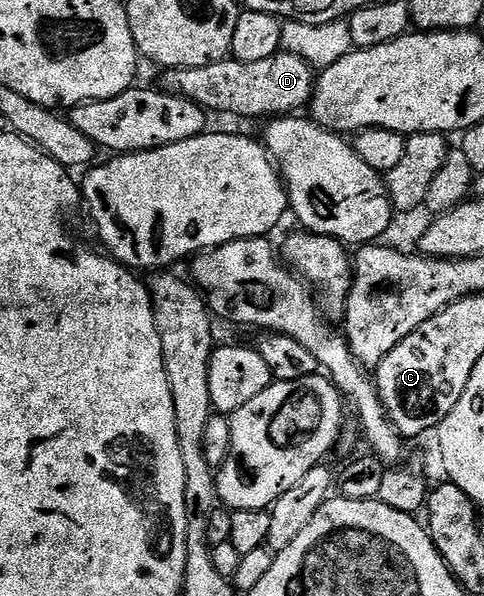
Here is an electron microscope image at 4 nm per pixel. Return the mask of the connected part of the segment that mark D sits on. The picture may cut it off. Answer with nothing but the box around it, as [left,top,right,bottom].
[160,50,315,120]

